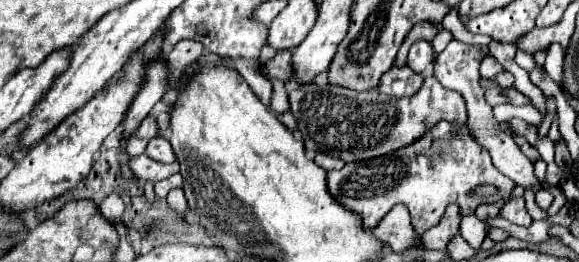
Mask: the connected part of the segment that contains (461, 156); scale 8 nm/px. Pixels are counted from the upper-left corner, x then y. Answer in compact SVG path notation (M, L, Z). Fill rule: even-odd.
M448 123L448 131L434 133L426 131L414 143L396 149L388 155L356 161L344 165L340 171L328 171L328 189L336 201L344 203L344 207L356 211L362 217L366 229L374 229L382 217L398 203L410 209L412 225L418 235L424 235L430 227L438 225L444 217L444 211L450 203L460 207L460 215L472 215L480 203L494 203L494 201L508 201L516 183L502 175L490 159L490 153L478 145L472 137L468 123ZM476 185L494 185L498 187L498 195L490 199L474 199L468 195L456 195L454 189L474 189Z

